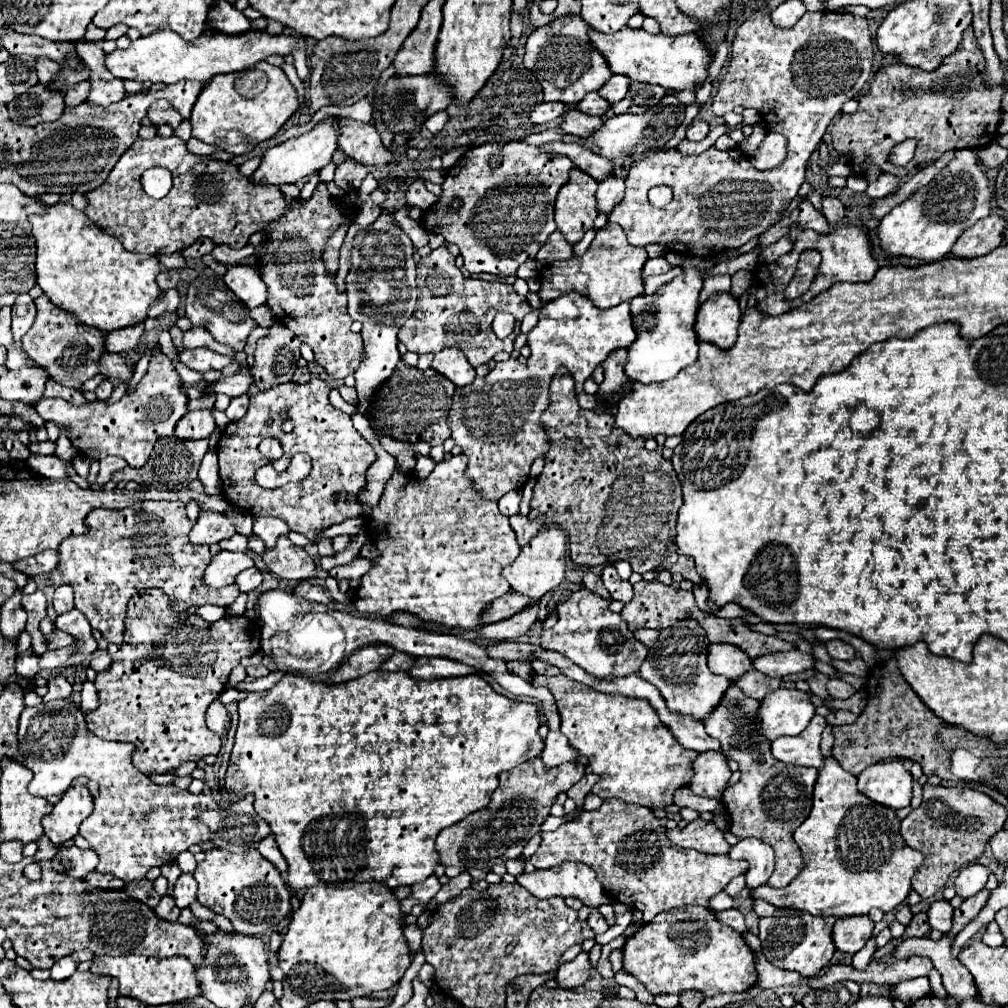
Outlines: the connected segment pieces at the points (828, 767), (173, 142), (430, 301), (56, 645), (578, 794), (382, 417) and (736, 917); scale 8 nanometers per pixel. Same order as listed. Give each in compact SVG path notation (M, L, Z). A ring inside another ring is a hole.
M833 757L825 759L825 767L819 771L815 793L813 793L813 809L805 823L801 823L793 831L793 841L799 845L805 866L803 871L791 881L785 889L759 887L755 891L755 899L763 899L775 907L783 909L799 909L819 917L853 917L867 915L873 907L889 913L895 911L909 895L911 877L917 867L923 863L923 855L909 845L903 843L899 835L899 819L895 811L883 805L869 801L865 795L857 791L857 777L847 773Z
M157 135L151 141L137 139L113 167L105 183L85 193L85 197L85 215L91 217L97 227L103 227L103 231L117 237L127 251L155 257L183 251L185 245L189 247L201 237L207 237L217 245L241 249L255 231L261 231L291 209L291 203L279 187L255 185L243 177L237 167L225 161L197 157L189 153L185 143L175 135L169 139ZM149 167L167 167L173 173L173 187L169 195L159 201L151 199L141 187L141 175Z
M439 247L431 251L427 257L421 257L421 261L417 263L417 287L417 309L401 327L399 341L405 343L407 349L417 355L439 353L445 347L459 347L473 367L489 363L499 351L511 353L513 341L521 333L519 325L523 317L531 311L527 299L517 295L513 285L509 283L465 279L447 247ZM499 311L513 313L517 317L515 331L505 339L497 339L497 335L491 329L493 317Z
M53 629L49 635L45 635L45 641L49 645L49 649L61 649L61 647L67 647L73 643L73 637L59 631L59 629Z
M587 773L587 775L583 775L583 779L581 779L579 783L575 783L575 785L567 791L567 795L577 803L577 809L583 809L583 801L585 801L585 797L591 793L591 787L593 787L597 781L599 781L599 775Z
M439 373L437 379L391 379L381 387L373 401L373 419L377 421L379 429L397 441L425 441L431 447L443 445L451 435L447 413L451 409L453 391L455 385L449 383L449 379L443 379Z
M733 909L733 912L714 913L715 919L719 919L719 921L725 923L725 925L729 925L731 929L735 929L735 931L739 931L739 933L745 933L745 931L747 931L747 927L745 927L745 918L739 910Z

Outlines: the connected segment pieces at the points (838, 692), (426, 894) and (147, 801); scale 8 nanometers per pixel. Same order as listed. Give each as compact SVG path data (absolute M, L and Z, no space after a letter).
M829 679L827 681L827 691L835 699L849 699L855 693L855 689L849 683L841 681L841 679Z
M431 875L431 877L427 877L425 881L413 885L413 895L407 897L407 899L403 899L401 905L405 905L405 907L407 907L407 915L411 915L411 907L413 907L413 905L429 903L429 899L433 899L439 889L441 889L439 879L437 879L435 875Z
M25 707L19 719L19 751L33 771L27 787L31 795L63 795L71 781L81 775L99 783L99 795L93 797L93 813L81 825L79 835L93 845L99 857L97 871L111 873L125 883L143 879L151 867L175 861L191 845L211 841L213 833L197 821L197 815L209 807L217 809L207 795L155 785L131 763L133 749L131 743L105 741L93 735L79 709L51 713L41 707Z

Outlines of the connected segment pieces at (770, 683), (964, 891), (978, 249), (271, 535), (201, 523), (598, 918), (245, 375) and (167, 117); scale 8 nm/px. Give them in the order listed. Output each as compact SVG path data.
M747 671L747 675L739 677L739 681L735 681L735 685L739 685L739 689L753 699L763 699L767 693L775 691L777 687L781 687L781 679L771 679L759 671Z
M969 865L965 869L961 869L961 873L955 879L955 891L961 897L971 897L977 891L981 891L987 883L989 877L989 869L983 865Z
M995 213L983 217L975 227L969 227L955 243L951 253L955 257L983 257L1003 243L1003 229L1007 221Z
M259 517L253 523L253 531L255 531L255 535L259 535L265 541L265 547L271 549L271 547L275 547L275 539L277 537L289 533L289 527L281 519L275 519L275 517Z
M201 513L197 523L193 525L189 539L195 545L213 545L223 539L229 539L235 535L233 523L223 513Z
M593 909L593 911L591 911L591 915L589 915L587 923L589 923L589 927L595 931L595 935L601 935L601 933L605 933L605 931L609 929L607 921L603 919L603 915L601 915L597 909Z
M241 369L239 373L231 377L223 377L213 383L213 393L225 393L227 397L239 397L243 395L249 385L253 383L253 377L249 375L249 369Z
M155 101L151 107L149 107L149 113L147 113L149 121L153 127L159 127L159 125L171 125L173 129L179 127L179 123L183 121L183 117L173 109L173 105L169 101Z

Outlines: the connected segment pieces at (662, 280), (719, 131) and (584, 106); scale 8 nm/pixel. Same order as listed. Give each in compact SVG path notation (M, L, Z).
M679 266L673 267L670 271L664 274L655 275L647 278L644 282L645 294L653 294L655 293L660 286L670 282L677 275L682 273L682 269Z
M719 125L719 127L711 129L709 135L707 135L703 141L699 141L699 143L693 143L693 141L689 141L689 139L683 139L683 141L677 145L677 151L681 151L683 155L697 155L697 153L701 153L701 151L713 147L715 141L717 141L725 131L727 131L727 127L725 127L725 125Z
M587 93L581 103L577 105L579 111L587 113L587 115L593 115L593 117L601 117L605 115L605 111L609 109L609 103L599 95L599 93Z

